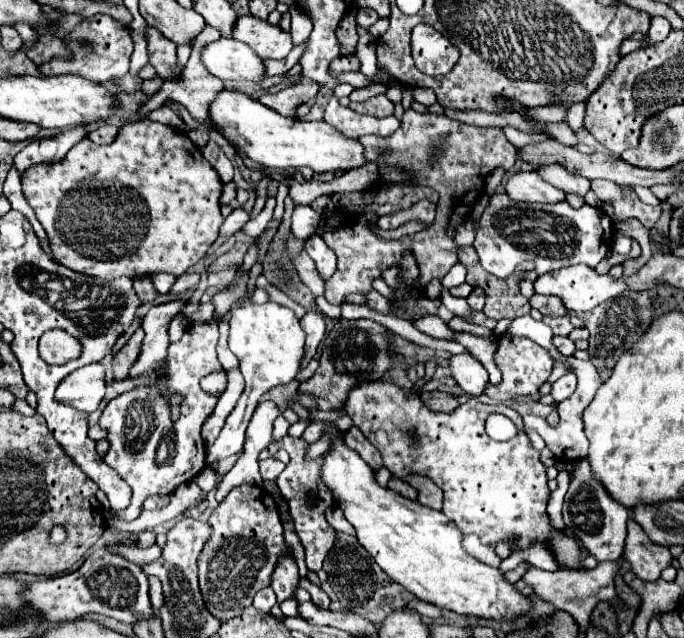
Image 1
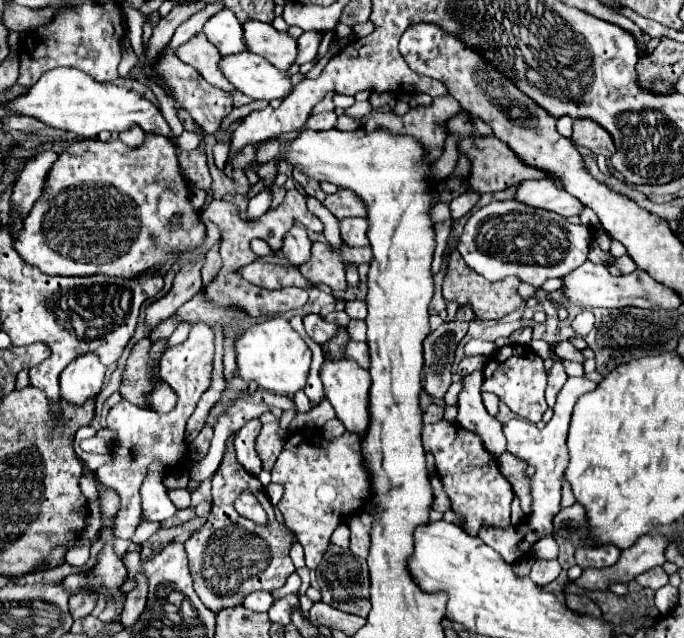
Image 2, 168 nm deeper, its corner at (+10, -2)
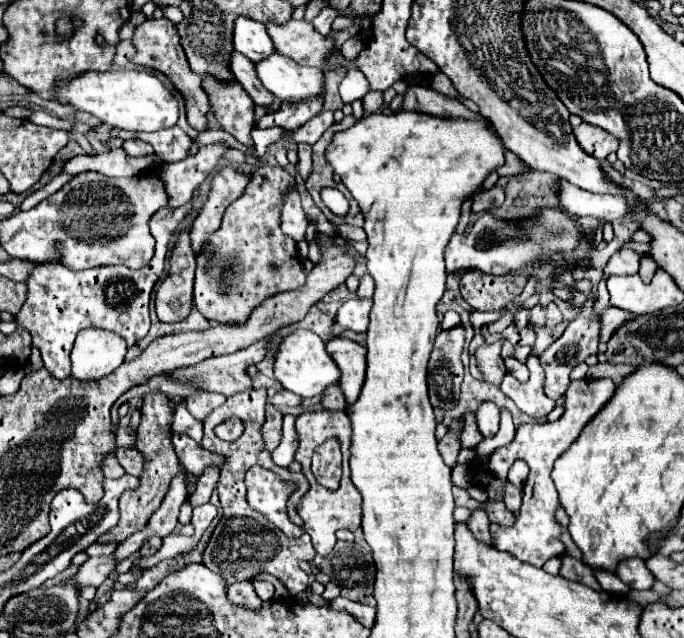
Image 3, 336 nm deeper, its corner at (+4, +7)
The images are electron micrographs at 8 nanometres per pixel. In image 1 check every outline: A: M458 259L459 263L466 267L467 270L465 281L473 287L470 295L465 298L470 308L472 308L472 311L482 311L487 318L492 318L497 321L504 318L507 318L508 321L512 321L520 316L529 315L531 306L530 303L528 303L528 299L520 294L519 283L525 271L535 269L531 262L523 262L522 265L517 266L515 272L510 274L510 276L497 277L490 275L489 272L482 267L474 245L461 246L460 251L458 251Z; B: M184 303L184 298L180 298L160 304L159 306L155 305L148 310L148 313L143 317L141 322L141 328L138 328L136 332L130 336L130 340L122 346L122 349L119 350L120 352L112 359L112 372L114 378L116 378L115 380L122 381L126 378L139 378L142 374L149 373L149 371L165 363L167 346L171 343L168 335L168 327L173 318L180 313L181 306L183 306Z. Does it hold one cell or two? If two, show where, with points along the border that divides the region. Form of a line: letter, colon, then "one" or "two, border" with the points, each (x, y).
A: two, border (473, 287), (478, 286), (484, 293), (482, 310)
B: two, border (141, 328), (144, 334), (137, 356), (126, 372), (127, 377)

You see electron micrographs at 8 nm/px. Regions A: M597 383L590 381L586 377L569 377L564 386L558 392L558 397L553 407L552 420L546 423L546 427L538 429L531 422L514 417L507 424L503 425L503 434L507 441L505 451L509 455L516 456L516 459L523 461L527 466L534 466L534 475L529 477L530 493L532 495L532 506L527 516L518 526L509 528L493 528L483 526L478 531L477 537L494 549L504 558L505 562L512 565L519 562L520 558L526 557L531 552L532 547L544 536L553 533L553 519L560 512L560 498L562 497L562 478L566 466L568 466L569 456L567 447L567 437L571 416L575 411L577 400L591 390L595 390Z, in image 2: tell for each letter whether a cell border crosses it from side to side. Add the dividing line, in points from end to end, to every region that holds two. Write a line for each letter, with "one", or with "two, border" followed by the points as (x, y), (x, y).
A: one

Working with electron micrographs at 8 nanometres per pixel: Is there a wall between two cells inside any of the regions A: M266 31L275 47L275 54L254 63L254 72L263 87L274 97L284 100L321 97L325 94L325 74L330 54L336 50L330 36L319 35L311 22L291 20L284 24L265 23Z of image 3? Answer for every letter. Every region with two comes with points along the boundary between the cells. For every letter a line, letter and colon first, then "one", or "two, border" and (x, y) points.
A: two, border (275, 52), (280, 52), (305, 66), (316, 66), (323, 71)

